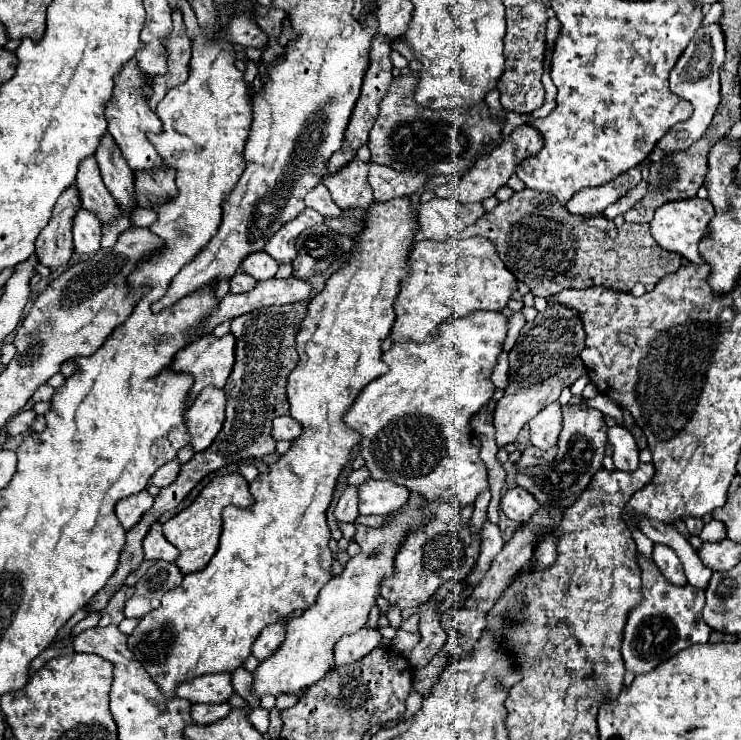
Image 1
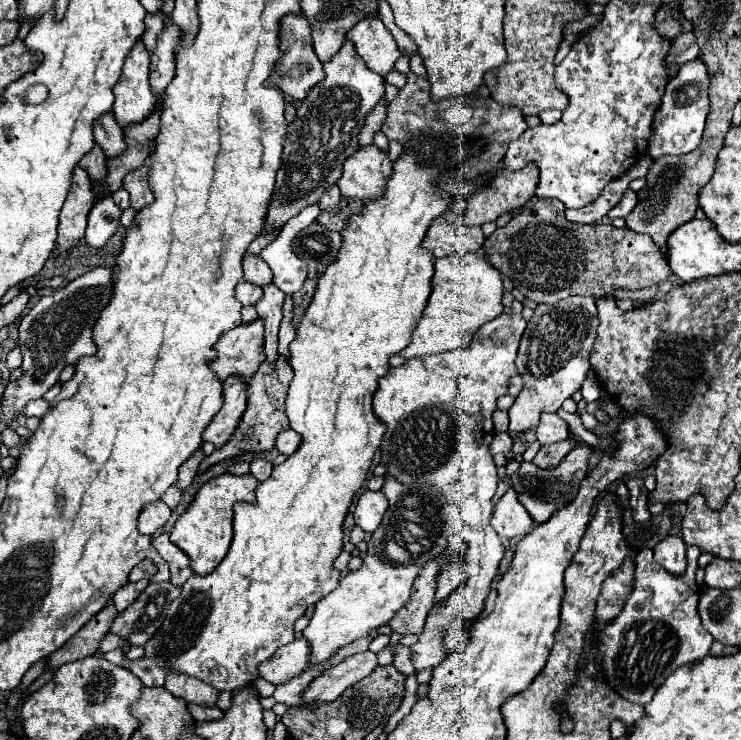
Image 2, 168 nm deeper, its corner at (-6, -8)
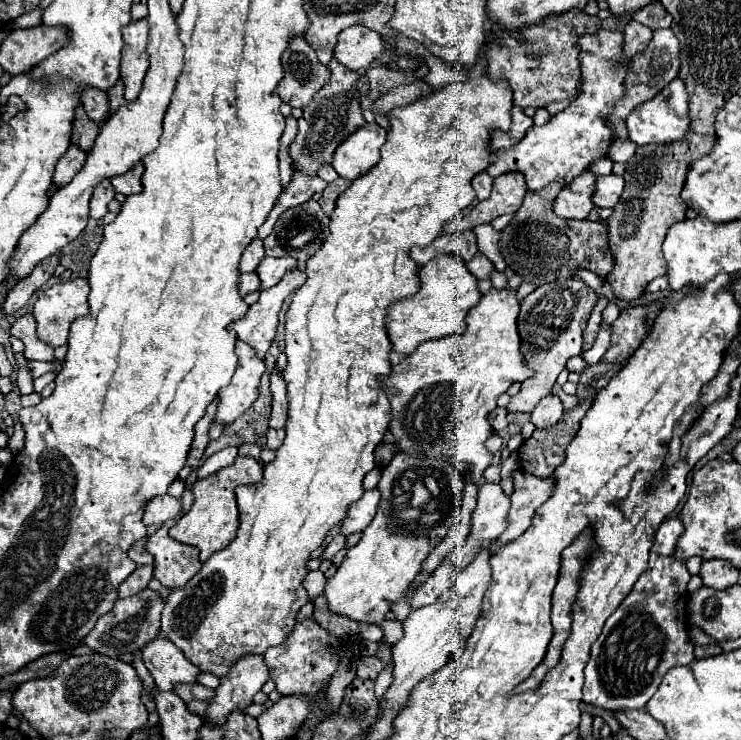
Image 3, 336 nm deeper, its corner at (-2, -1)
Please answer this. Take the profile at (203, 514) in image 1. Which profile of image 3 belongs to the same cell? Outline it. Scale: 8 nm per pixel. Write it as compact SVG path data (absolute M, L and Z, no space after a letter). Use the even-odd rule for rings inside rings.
M238 456L232 466L218 470L216 474L194 482L194 504L192 508L170 528L170 536L182 544L196 546L200 550L200 560L206 562L214 552L222 550L236 538L238 522L238 504L236 504L236 486L240 484L256 484L262 480L262 464L250 456Z

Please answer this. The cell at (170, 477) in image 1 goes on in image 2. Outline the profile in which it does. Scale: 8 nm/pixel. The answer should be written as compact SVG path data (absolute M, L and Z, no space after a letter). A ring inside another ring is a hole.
M200 449L200 451L196 451L186 463L182 463L182 467L180 467L180 471L178 471L178 481L176 481L176 487L178 487L180 491L184 491L184 489L194 481L196 473L198 473L198 465L200 465L202 459L204 459L204 453L202 453L202 449Z

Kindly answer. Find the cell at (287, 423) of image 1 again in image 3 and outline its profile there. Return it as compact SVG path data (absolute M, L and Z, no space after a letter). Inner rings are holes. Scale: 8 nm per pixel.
M268 428L268 432L266 432L266 446L268 446L270 450L278 450L280 444L282 444L282 440L284 440L284 430Z

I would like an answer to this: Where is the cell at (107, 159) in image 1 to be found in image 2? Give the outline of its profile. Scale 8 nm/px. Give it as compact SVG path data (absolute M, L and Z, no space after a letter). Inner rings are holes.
M106 113L96 121L94 139L102 147L102 151L106 153L106 159L120 157L126 149L124 135L120 133L120 127L116 125L116 119L112 117L112 113Z

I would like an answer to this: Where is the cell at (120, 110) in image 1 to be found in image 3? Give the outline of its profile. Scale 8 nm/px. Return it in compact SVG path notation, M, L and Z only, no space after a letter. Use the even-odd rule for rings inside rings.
M142 18L138 22L130 22L122 34L124 34L124 50L122 50L122 64L120 64L120 74L126 84L124 98L128 102L136 100L140 90L142 90L142 80L146 76L146 70L150 66L148 60L148 20Z

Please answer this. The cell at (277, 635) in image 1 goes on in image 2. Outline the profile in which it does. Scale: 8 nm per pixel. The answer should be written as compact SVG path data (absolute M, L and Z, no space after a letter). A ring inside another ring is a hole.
M294 639L292 643L274 651L274 655L260 663L260 675L274 683L286 683L292 677L300 675L308 663L308 643L304 639Z

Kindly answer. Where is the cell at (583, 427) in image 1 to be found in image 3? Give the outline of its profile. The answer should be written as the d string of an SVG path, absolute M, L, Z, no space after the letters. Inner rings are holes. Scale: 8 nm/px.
M520 470L514 472L514 492L510 496L508 526L496 538L496 546L504 546L516 540L532 522L532 514L540 504L544 504L554 488L554 478L536 478Z

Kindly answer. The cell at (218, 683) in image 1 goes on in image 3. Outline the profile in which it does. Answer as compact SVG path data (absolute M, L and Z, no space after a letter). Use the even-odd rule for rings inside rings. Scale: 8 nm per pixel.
M156 636L142 648L142 660L160 690L172 690L174 684L180 682L196 682L196 676L200 674L182 650L172 646L172 642L164 636Z

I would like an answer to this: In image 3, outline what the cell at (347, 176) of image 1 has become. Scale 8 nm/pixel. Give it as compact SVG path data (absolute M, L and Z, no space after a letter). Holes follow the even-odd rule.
M364 124L352 132L334 152L334 170L348 180L366 174L380 160L380 146L384 144L386 130L378 124Z

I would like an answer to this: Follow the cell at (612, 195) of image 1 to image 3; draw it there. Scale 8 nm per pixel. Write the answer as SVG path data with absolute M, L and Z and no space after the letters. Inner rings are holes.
M584 172L566 184L554 200L554 214L570 220L586 220L592 206L592 182L596 176Z

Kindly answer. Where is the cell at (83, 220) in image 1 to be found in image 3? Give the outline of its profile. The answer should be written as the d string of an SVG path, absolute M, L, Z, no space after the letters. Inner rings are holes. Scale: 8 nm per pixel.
M102 180L94 192L92 192L92 198L90 198L90 218L94 220L102 220L104 214L108 212L108 202L114 198L114 188L110 184L110 180Z

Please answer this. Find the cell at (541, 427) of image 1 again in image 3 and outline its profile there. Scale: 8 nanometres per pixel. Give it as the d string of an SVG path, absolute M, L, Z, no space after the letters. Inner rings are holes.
M546 396L534 410L532 410L532 424L536 428L554 426L562 418L562 402L558 396Z

